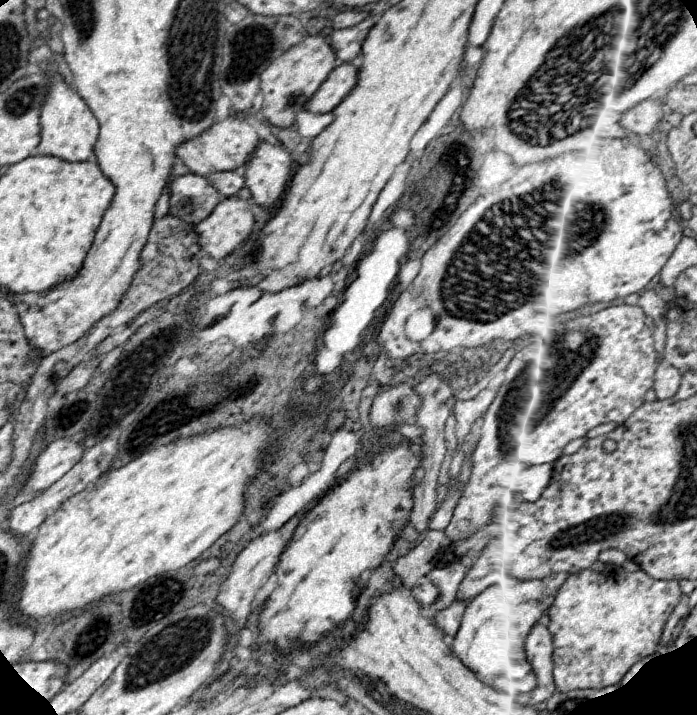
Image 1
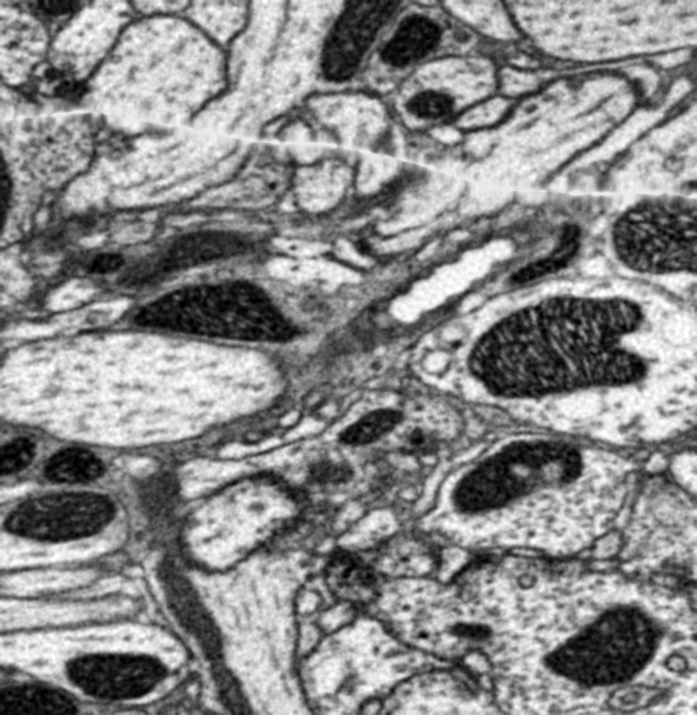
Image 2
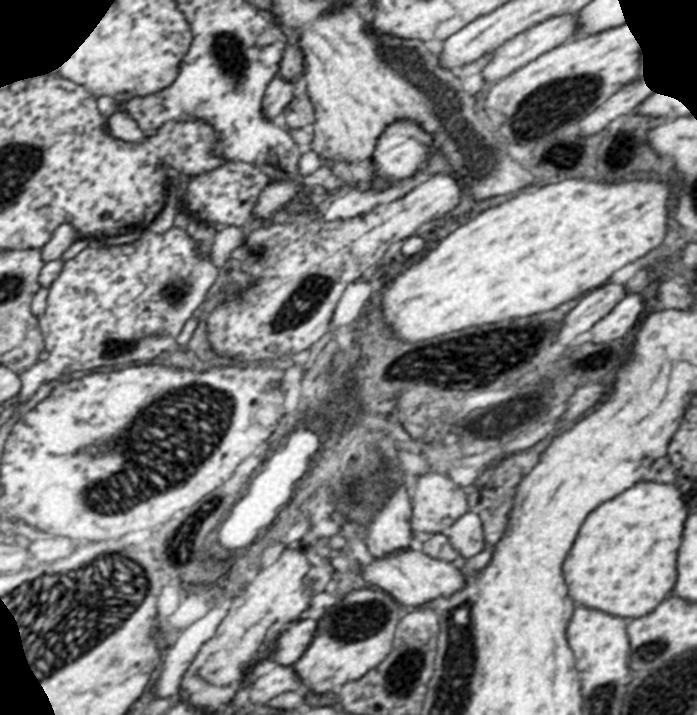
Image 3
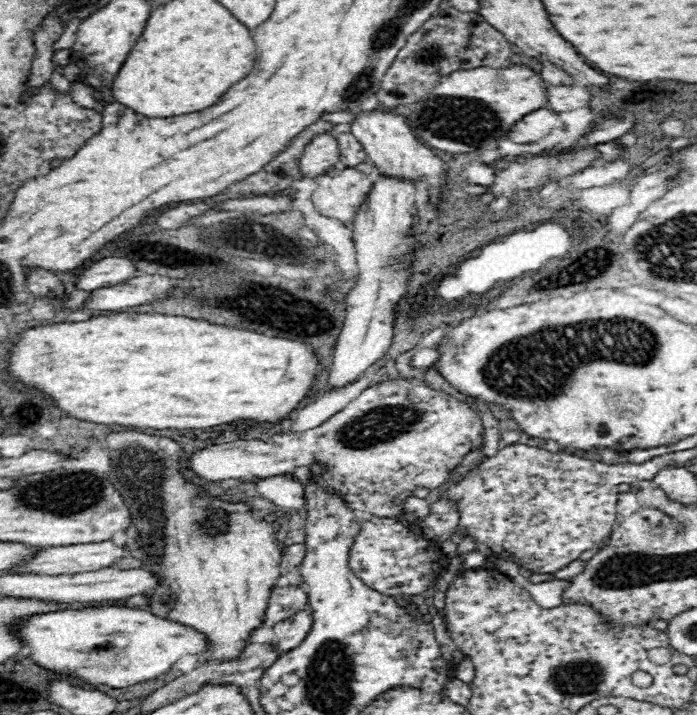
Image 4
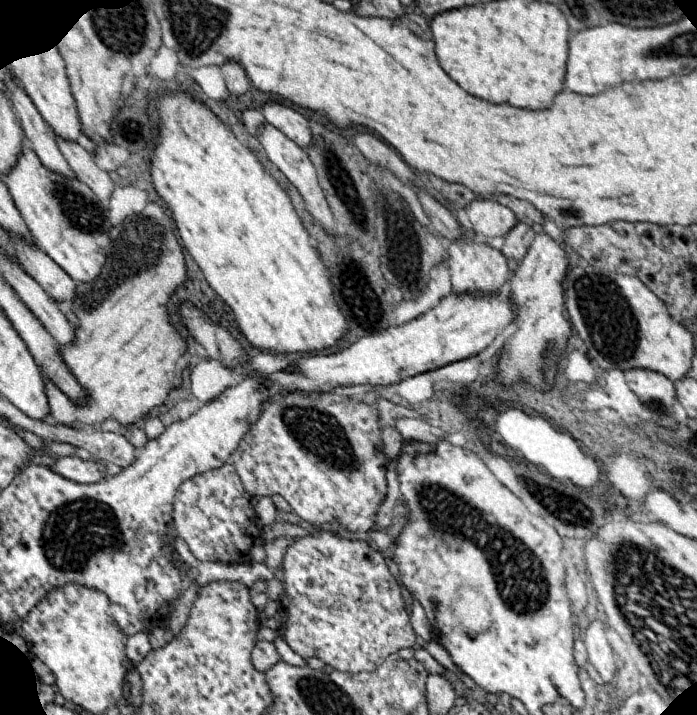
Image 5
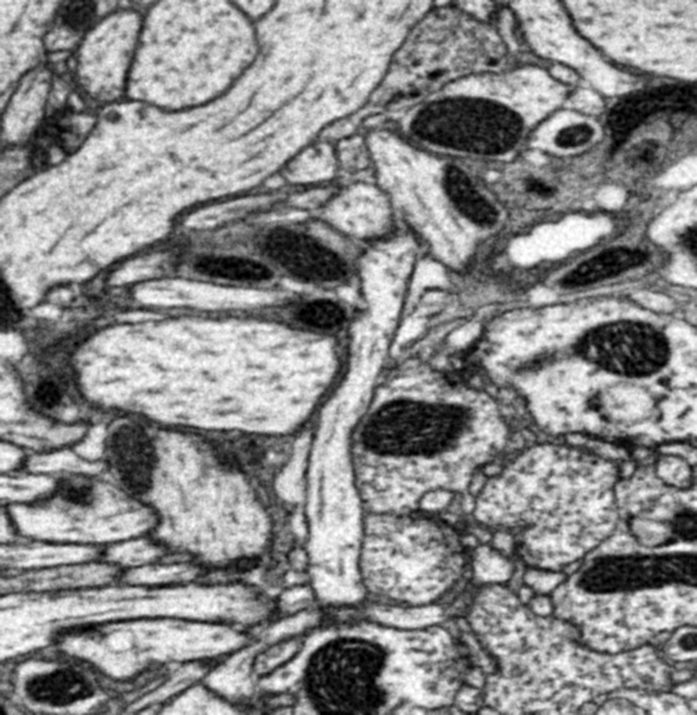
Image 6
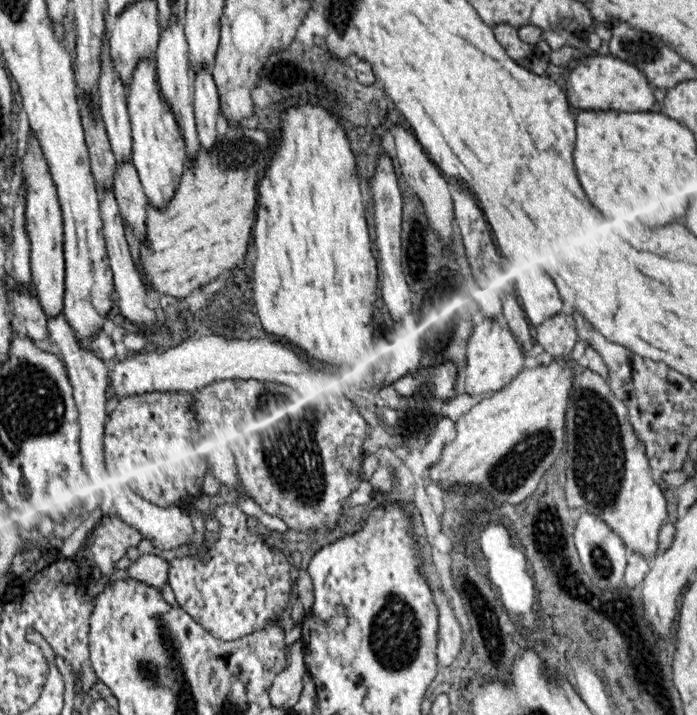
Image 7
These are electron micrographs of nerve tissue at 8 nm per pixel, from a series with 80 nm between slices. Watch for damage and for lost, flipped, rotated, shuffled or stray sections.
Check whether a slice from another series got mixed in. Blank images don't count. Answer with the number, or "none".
none

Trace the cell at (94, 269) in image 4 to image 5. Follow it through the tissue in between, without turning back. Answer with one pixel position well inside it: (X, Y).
(293, 125)

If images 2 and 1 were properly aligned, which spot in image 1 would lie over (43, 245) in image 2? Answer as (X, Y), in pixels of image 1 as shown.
(22, 423)

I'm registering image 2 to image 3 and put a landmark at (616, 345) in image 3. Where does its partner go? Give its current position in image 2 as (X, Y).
(101, 270)

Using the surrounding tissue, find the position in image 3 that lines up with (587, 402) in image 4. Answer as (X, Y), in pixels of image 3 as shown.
(114, 422)

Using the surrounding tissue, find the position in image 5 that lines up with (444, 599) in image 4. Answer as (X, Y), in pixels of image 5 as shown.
(206, 575)

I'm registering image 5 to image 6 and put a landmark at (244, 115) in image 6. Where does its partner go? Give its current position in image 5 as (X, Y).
(487, 133)

